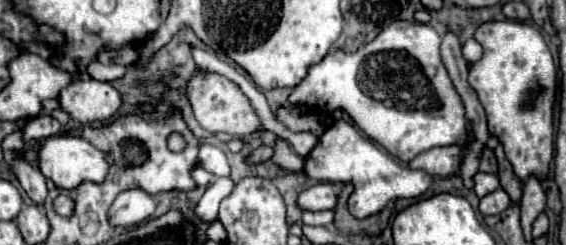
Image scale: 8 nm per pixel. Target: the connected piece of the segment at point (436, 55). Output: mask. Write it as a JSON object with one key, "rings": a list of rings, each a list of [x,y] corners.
{"rings":[[[396,20],[390,28],[384,28],[372,42],[362,46],[354,54],[344,54],[340,50],[330,52],[320,64],[312,66],[306,80],[298,84],[290,96],[290,104],[316,110],[318,114],[330,114],[332,110],[344,110],[350,118],[378,144],[382,144],[392,156],[402,162],[410,162],[418,154],[434,146],[460,146],[460,156],[466,152],[466,144],[474,138],[468,130],[464,104],[452,86],[452,80],[440,58],[440,34],[420,22]]]}

